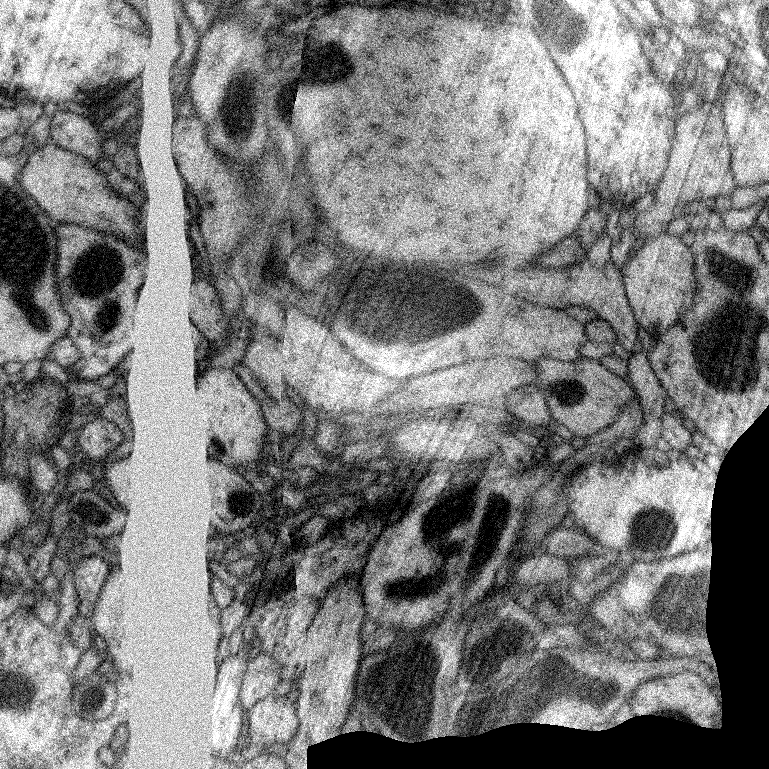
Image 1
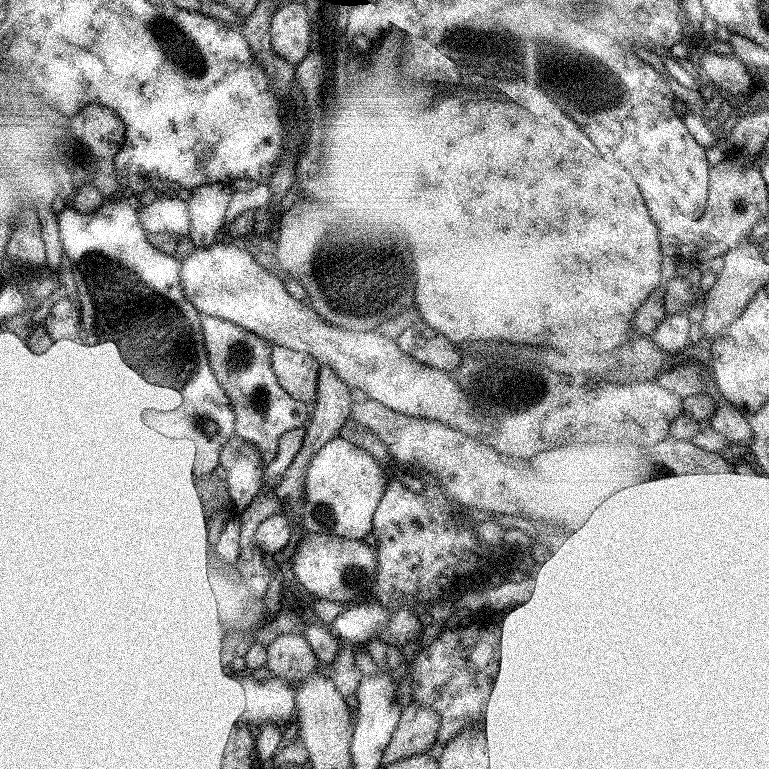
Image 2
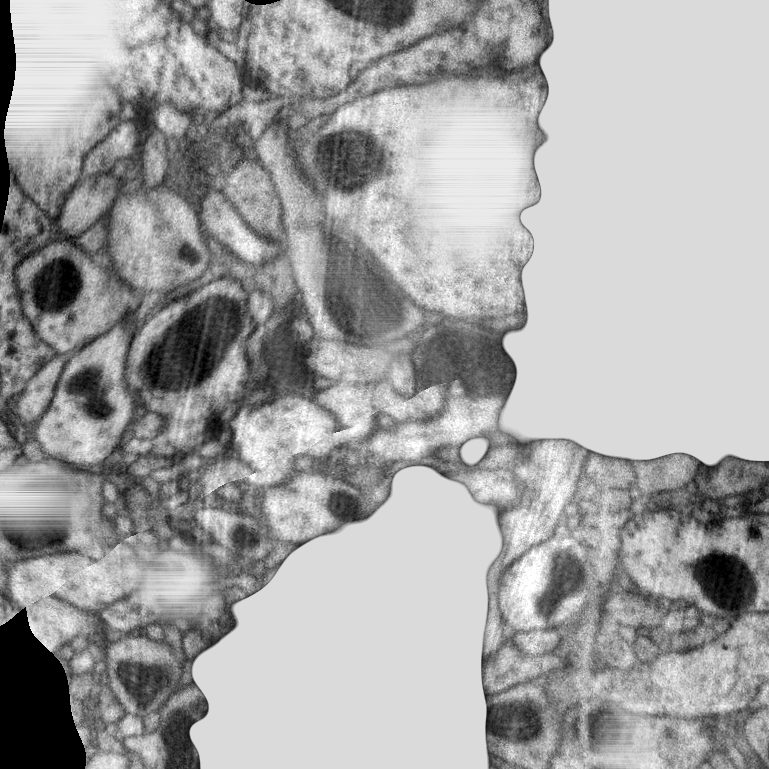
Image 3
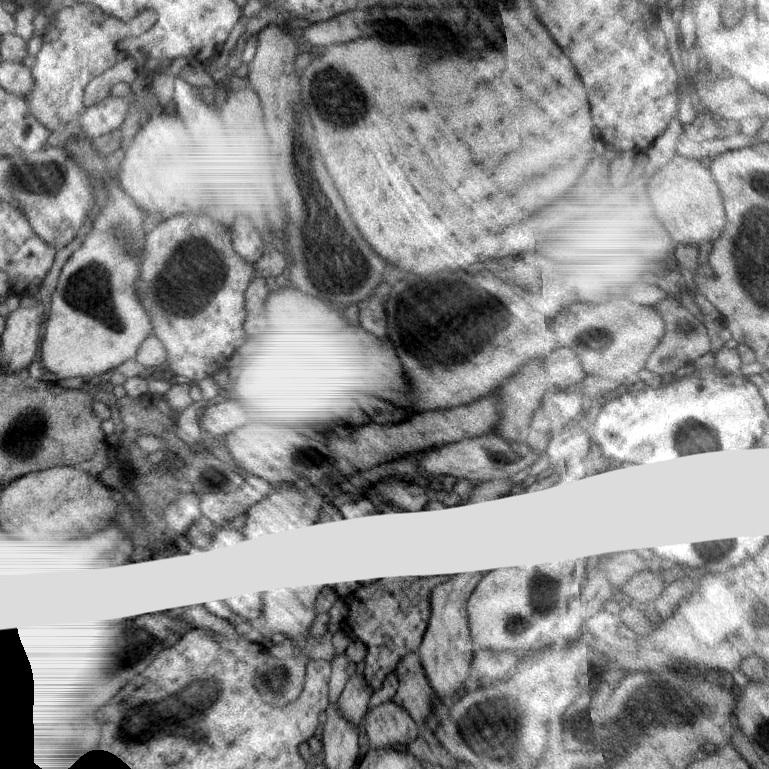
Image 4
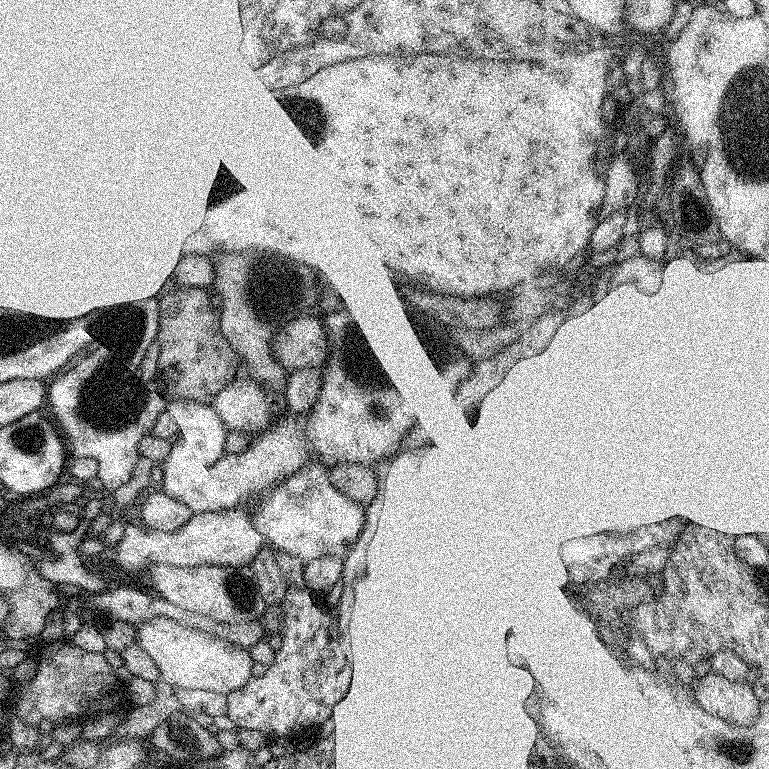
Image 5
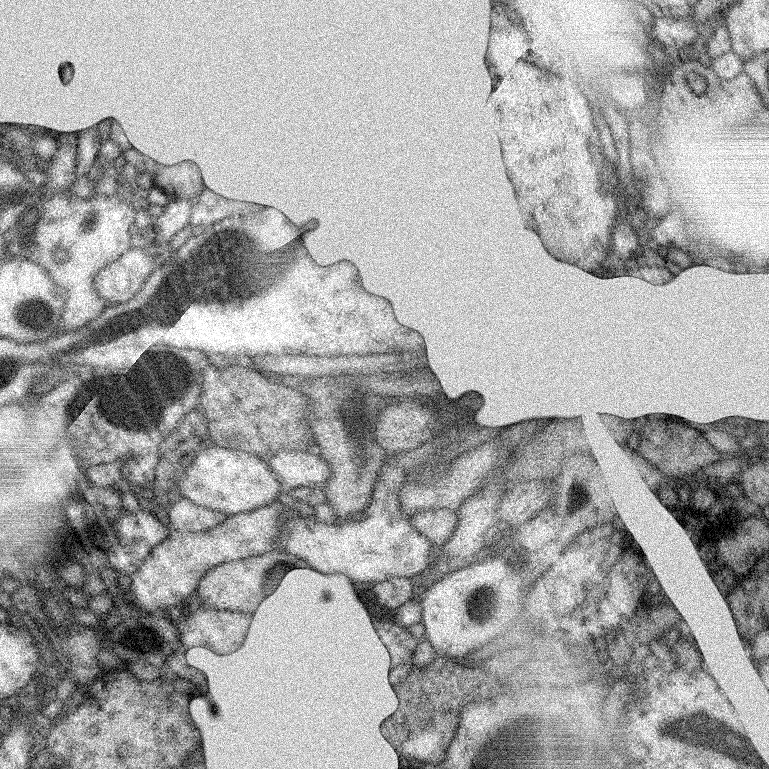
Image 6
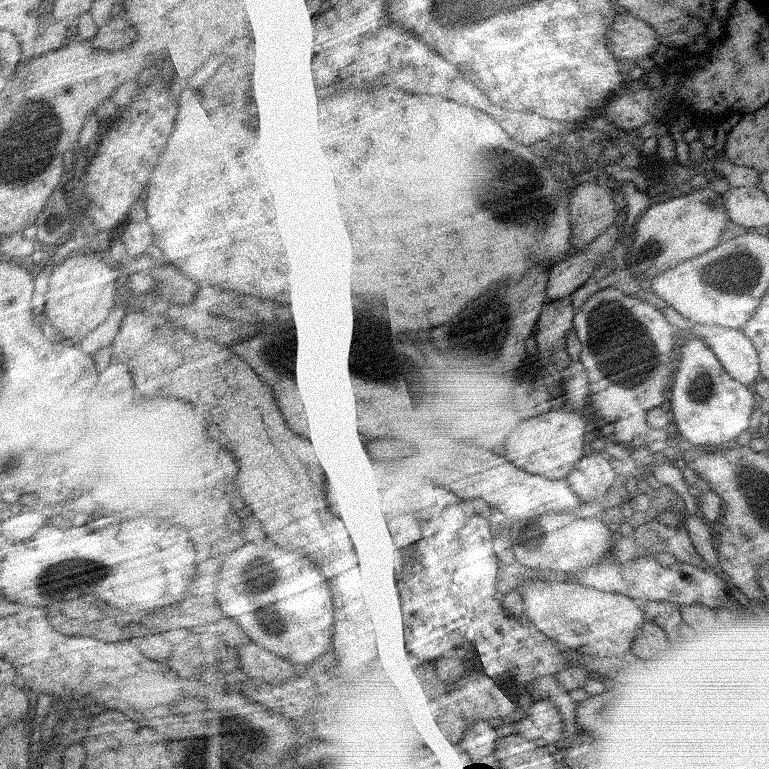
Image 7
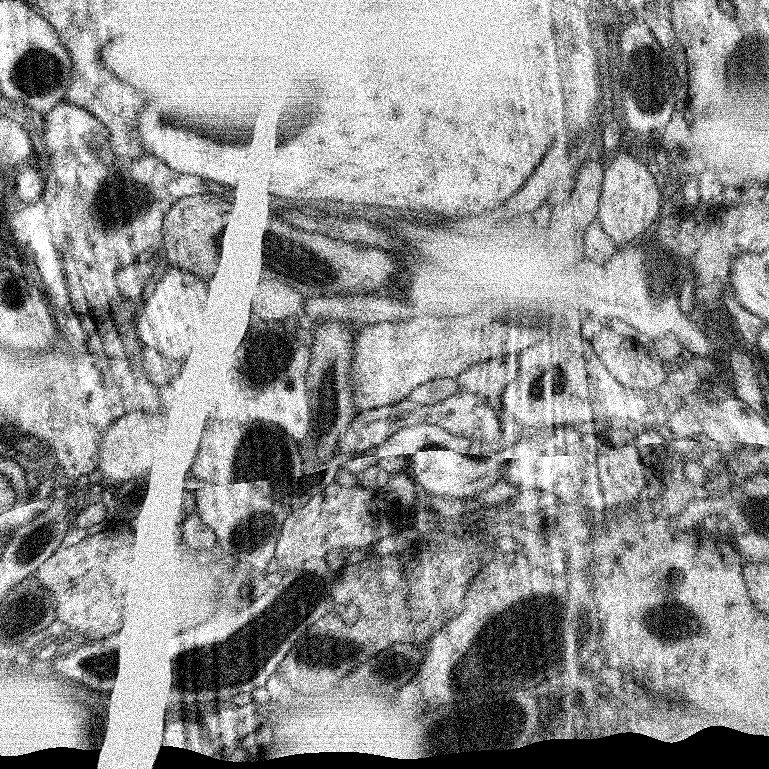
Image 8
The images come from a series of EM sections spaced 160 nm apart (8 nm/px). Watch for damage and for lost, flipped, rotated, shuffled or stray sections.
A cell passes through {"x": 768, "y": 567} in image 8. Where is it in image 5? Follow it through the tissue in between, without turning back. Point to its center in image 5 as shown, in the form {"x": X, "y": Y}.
{"x": 734, "y": 703}

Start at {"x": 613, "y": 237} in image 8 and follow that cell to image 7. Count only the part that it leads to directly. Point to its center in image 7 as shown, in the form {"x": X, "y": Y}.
{"x": 81, "y": 292}

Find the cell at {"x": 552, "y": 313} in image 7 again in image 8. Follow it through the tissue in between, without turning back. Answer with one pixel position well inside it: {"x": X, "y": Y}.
{"x": 206, "y": 235}

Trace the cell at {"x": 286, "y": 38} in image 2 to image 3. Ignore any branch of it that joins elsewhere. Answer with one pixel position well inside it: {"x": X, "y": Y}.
{"x": 226, "y": 7}

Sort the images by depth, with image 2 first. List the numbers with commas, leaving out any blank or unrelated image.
2, 1, 4, 3, 7, 5, 6, 8

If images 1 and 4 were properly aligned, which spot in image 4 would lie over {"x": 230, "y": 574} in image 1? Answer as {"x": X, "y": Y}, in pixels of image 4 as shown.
{"x": 339, "y": 588}

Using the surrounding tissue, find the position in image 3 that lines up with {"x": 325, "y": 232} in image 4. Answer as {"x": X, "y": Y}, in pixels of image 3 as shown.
{"x": 353, "y": 273}

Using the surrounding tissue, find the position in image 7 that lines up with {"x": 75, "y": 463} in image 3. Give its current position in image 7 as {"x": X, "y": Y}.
{"x": 710, "y": 442}

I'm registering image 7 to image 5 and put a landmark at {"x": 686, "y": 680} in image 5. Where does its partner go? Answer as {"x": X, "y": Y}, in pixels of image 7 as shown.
{"x": 37, "y": 680}

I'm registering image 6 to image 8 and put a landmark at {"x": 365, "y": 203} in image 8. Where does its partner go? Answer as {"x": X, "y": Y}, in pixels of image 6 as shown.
{"x": 340, "y": 357}

